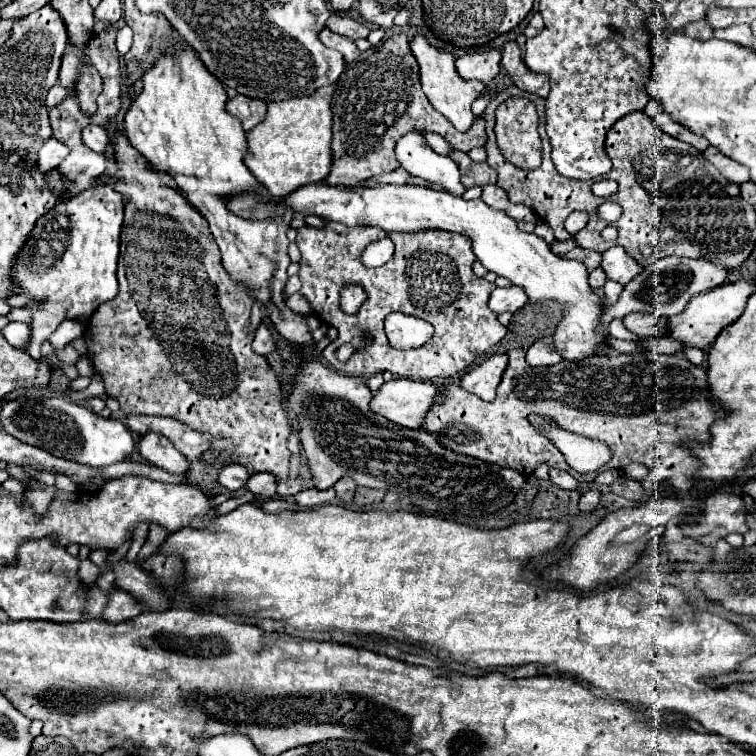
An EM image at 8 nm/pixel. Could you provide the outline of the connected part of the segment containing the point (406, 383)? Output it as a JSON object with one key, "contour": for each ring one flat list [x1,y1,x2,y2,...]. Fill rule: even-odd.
{"contour":[[396,378,380,386,372,398,372,412,396,422,402,428,424,428,424,416,436,402,438,386,432,382,418,382]]}

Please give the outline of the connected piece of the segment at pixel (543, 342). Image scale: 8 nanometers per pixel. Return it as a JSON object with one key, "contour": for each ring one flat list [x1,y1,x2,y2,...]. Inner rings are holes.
{"contour":[[544,336,540,340,536,340,528,352,526,352,526,362,530,366,552,366,558,364,562,360,562,356,554,350,554,338,552,336]]}

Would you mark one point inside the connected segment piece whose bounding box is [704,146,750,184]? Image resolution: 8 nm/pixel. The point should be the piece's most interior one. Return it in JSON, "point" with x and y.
{"point":[731,170]}

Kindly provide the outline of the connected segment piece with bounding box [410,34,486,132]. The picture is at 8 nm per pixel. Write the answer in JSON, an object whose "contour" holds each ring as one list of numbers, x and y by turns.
{"contour":[[418,34,418,36,414,36,414,38,410,40,410,50,412,50,412,54,416,56,416,60,418,60,418,64,420,64,422,90,424,90,424,94,428,96,430,104,432,104,442,116,446,116,446,118,454,124,456,130,466,132,466,130,470,128,470,124,474,122,474,114,472,114,470,106,472,106,472,102,486,90,486,86,484,86,482,82,476,82,476,80,466,82,466,80,458,74,458,70,456,70,456,66,454,66,456,56,450,54,448,50,442,50,442,48,432,46,432,44,426,40,426,36,422,36,422,34]]}

